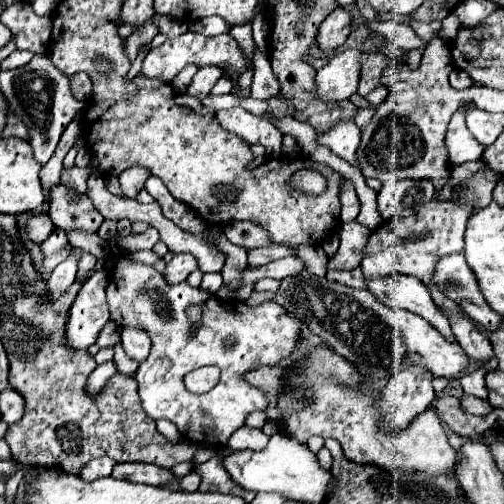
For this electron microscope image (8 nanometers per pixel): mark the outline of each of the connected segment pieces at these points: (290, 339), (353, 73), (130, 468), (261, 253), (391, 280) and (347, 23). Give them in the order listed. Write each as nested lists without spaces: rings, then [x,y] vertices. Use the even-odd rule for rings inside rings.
[[[120,260],[114,266],[110,276],[112,276],[112,282],[108,286],[108,304],[110,304],[112,320],[118,326],[124,326],[124,324],[138,326],[138,328],[146,330],[148,336],[152,338],[152,350],[136,373],[138,394],[142,398],[144,412],[150,418],[154,418],[154,420],[166,418],[172,424],[176,424],[176,428],[180,430],[180,434],[184,434],[184,438],[198,442],[198,444],[208,442],[214,448],[222,448],[228,444],[230,436],[238,428],[244,426],[248,414],[268,408],[266,394],[260,388],[248,384],[244,380],[244,374],[250,370],[256,370],[260,366],[278,366],[280,360],[288,358],[292,354],[292,350],[296,348],[296,344],[300,340],[302,322],[298,322],[294,316],[290,316],[286,312],[286,308],[278,306],[278,302],[272,302],[272,300],[266,300],[258,306],[248,306],[248,304],[236,302],[236,300],[222,304],[222,300],[218,300],[216,296],[212,296],[200,288],[192,288],[186,281],[175,285],[166,284],[164,278],[152,266],[144,266],[144,264],[136,264],[136,262],[128,262],[128,260]],[[188,304],[198,304],[202,308],[202,326],[194,338],[188,336],[188,332],[190,332],[190,320],[186,316]],[[226,338],[234,338],[236,344],[232,348],[228,348],[224,344]],[[206,364],[214,364],[214,366],[222,368],[218,386],[212,388],[208,394],[188,392],[184,388],[184,376]]]
[[[360,50],[338,52],[326,66],[316,74],[316,98],[320,102],[342,102],[348,100],[360,80]]]
[[[134,462],[134,464],[116,464],[114,470],[112,470],[111,477],[128,480],[136,484],[154,486],[164,486],[170,480],[174,480],[170,470],[154,466],[154,464],[140,464],[140,462]]]
[[[266,246],[266,248],[252,248],[248,250],[248,264],[250,266],[262,266],[262,264],[268,264],[268,262],[274,262],[278,258],[284,258],[284,256],[292,256],[294,250],[290,250],[288,246]]]
[[[392,274],[388,278],[370,278],[366,280],[366,286],[378,298],[378,302],[396,310],[414,312],[428,320],[444,338],[454,340],[448,318],[440,314],[434,300],[430,298],[430,290],[426,290],[422,282],[406,274]]]
[[[336,8],[326,20],[320,24],[316,34],[316,46],[322,52],[334,52],[340,48],[352,30],[352,18],[344,8]]]

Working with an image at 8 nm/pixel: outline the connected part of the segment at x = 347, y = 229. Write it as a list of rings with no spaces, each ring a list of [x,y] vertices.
[[[357,220],[341,223],[336,231],[341,242],[336,254],[330,258],[328,270],[332,270],[332,268],[354,270],[360,264],[361,253],[366,246],[371,231]]]

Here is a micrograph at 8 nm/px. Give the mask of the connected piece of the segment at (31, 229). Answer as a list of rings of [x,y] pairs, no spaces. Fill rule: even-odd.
[[[44,214],[32,216],[32,218],[28,220],[28,236],[30,236],[30,240],[34,240],[34,242],[40,242],[40,244],[42,244],[42,242],[52,234],[52,230],[54,230],[54,224],[52,224],[50,218],[44,216]]]

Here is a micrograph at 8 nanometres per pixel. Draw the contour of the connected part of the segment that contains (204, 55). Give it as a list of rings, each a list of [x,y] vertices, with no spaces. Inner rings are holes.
[[[184,32],[176,38],[166,38],[166,42],[158,48],[152,48],[150,54],[144,58],[142,64],[142,74],[148,78],[158,78],[162,82],[172,82],[172,78],[186,66],[186,64],[196,64],[196,66],[224,66],[228,64],[232,70],[242,74],[246,70],[246,58],[242,56],[236,40],[230,34],[220,34],[220,36],[202,36],[196,32]]]

